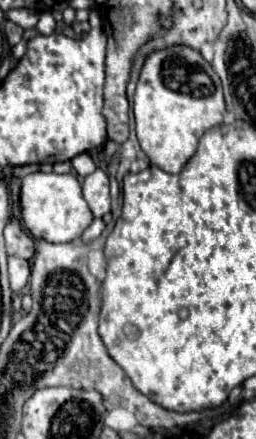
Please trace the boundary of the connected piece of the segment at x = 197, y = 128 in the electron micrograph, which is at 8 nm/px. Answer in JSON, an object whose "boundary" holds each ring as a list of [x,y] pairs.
{"boundary":[[[172,46],[162,52],[154,52],[146,58],[134,94],[134,120],[136,120],[138,142],[146,152],[146,156],[150,158],[150,162],[154,162],[158,168],[170,174],[178,174],[182,164],[198,148],[200,136],[204,136],[208,128],[222,124],[224,114],[226,114],[226,104],[224,104],[220,78],[214,72],[214,68],[200,56],[200,52],[186,46]]]}

